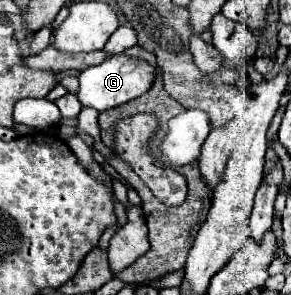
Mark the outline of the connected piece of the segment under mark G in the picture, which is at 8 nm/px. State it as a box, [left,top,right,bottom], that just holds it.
[78,53,156,113]

